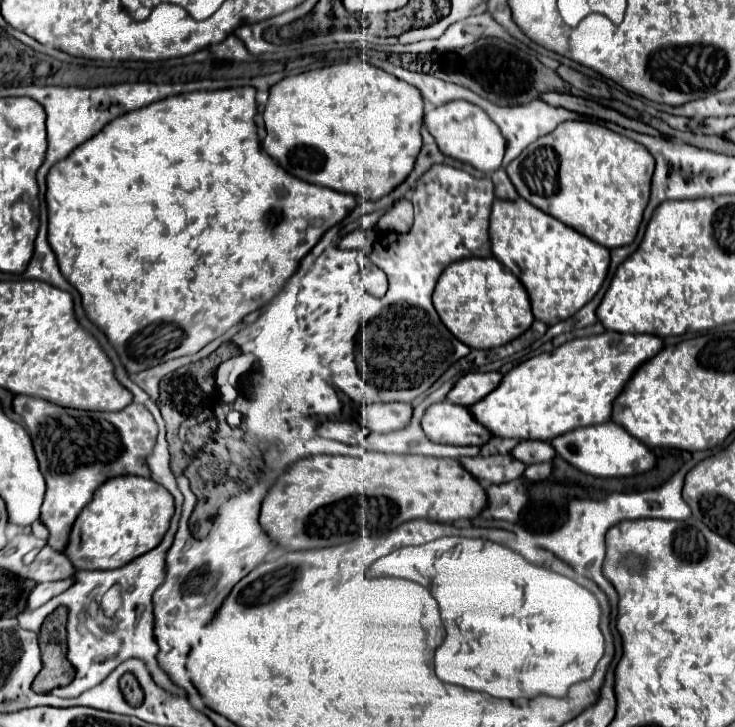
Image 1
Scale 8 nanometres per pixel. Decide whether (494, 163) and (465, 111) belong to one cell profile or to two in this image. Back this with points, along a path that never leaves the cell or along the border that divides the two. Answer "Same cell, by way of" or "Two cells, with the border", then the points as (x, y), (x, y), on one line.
Same cell, by way of (495, 156), (479, 114)

